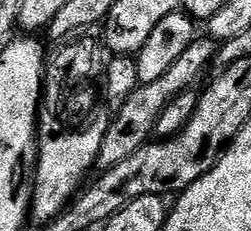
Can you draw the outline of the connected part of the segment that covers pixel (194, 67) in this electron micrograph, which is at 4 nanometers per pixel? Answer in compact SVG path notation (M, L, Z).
M208 36L194 37L191 45L179 55L179 60L175 60L175 64L171 64L171 68L167 68L167 72L163 72L159 80L151 80L151 84L137 86L135 92L127 96L127 104L123 104L123 108L119 108L112 115L107 132L103 136L103 148L99 148L97 166L108 168L139 152L139 148L143 148L154 137L156 122L165 106L176 100L181 93L197 86L195 84L200 80L201 73L208 68L209 62L211 66L216 59L218 47L218 43Z

